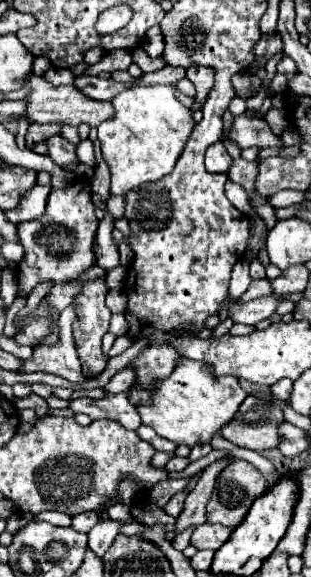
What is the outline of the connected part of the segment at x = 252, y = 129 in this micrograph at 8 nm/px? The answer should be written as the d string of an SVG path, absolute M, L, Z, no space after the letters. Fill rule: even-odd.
M242 114L234 118L228 136L240 148L252 148L252 146L256 146L256 148L276 148L276 150L284 148L282 138L276 136L270 130L270 126L266 124L266 120L250 122L250 118L242 118Z

